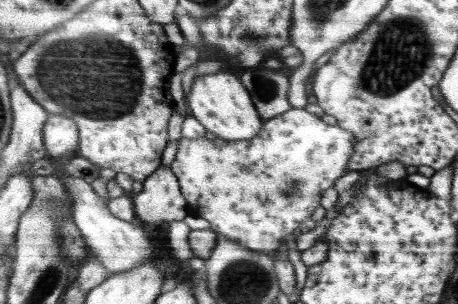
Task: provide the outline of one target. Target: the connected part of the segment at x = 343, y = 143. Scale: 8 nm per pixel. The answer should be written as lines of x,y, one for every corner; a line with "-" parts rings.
292,108
264,121
263,129
251,139
229,141
223,138
209,140
205,136
197,139
181,137
170,167
178,176
188,209
207,220
211,231
239,242
249,250
273,253
289,233
320,207
324,191
334,187
342,175
351,174
347,171
347,162
353,153
353,142
350,131
323,122
305,108

